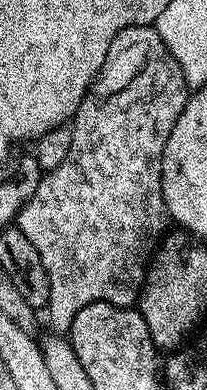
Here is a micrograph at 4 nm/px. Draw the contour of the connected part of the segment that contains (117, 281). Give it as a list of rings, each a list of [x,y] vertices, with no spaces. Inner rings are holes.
[[[154,25],[130,26],[121,32],[109,44],[109,56],[105,56],[105,64],[101,64],[99,74],[95,77],[87,94],[81,100],[73,119],[73,144],[69,144],[69,152],[57,168],[46,171],[43,179],[37,184],[37,192],[25,204],[25,208],[19,210],[17,225],[21,232],[25,232],[26,238],[32,242],[33,248],[41,255],[41,264],[45,264],[45,272],[49,272],[49,300],[45,307],[47,318],[51,321],[50,329],[54,333],[63,336],[70,331],[73,320],[81,308],[85,308],[94,302],[108,302],[114,306],[134,307],[139,300],[139,294],[143,291],[143,281],[147,279],[147,268],[151,259],[169,226],[169,215],[165,196],[161,188],[161,160],[165,152],[165,140],[169,140],[169,132],[173,132],[173,124],[177,124],[177,116],[185,108],[189,97],[189,87],[177,60],[165,48],[165,40],[155,31]]]

